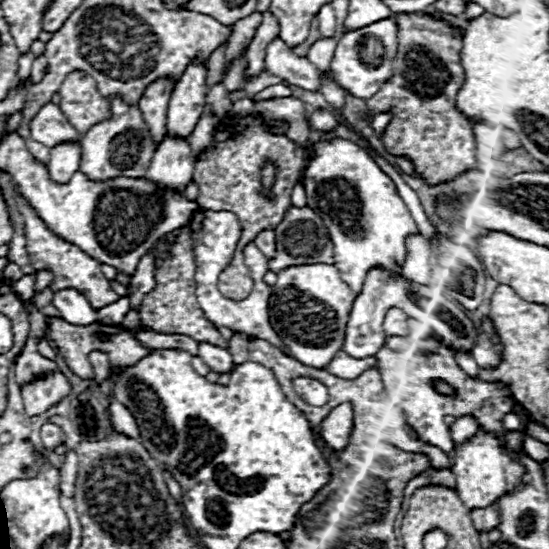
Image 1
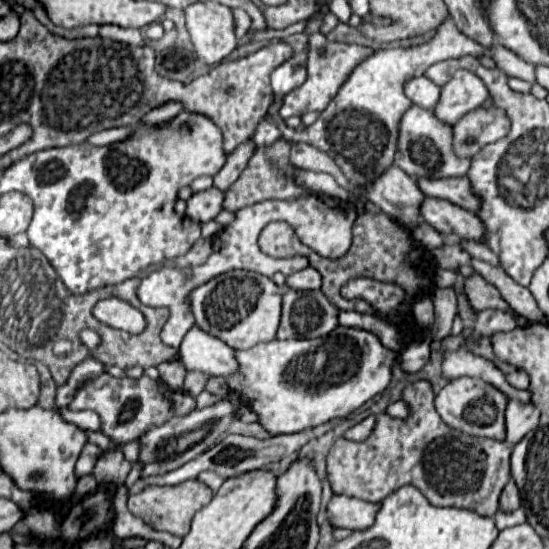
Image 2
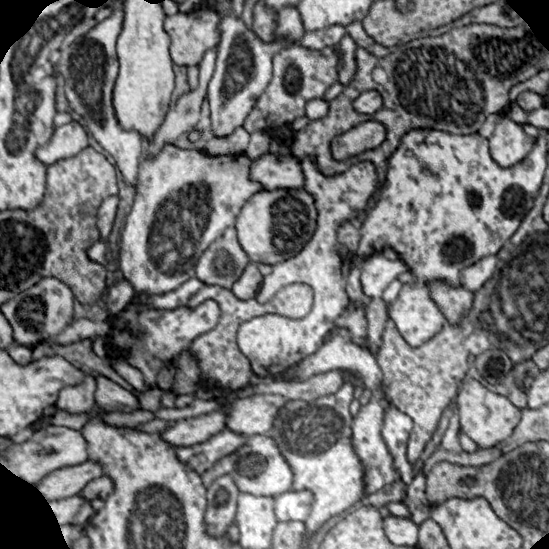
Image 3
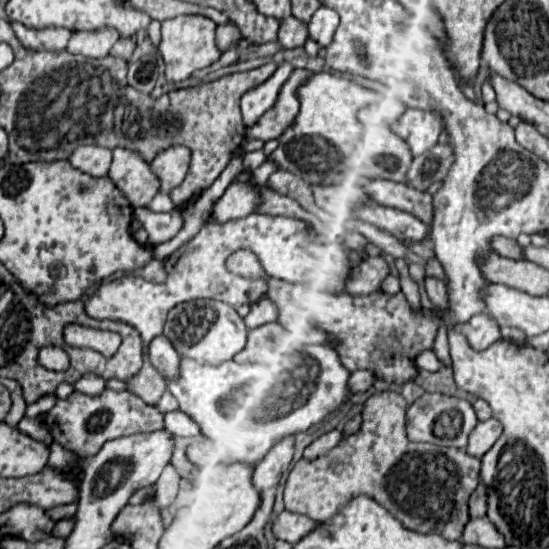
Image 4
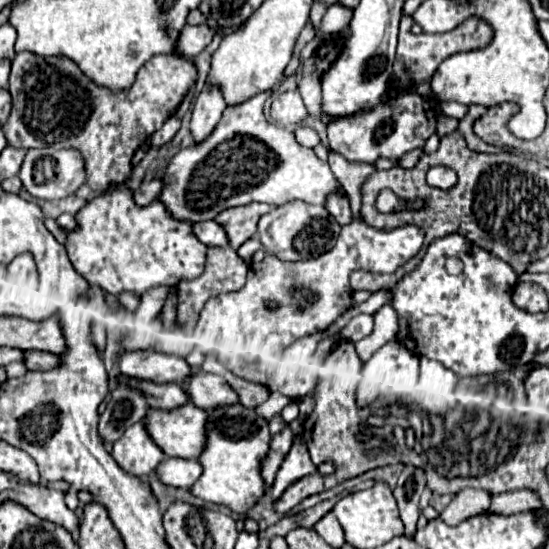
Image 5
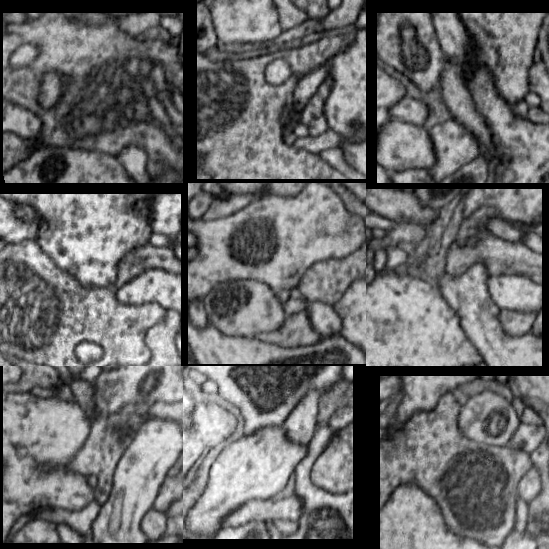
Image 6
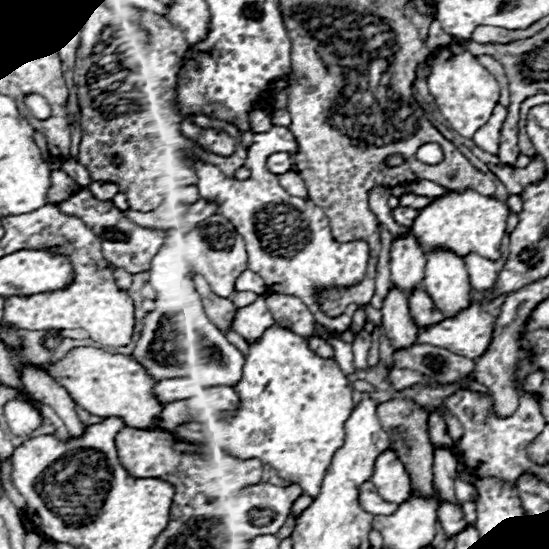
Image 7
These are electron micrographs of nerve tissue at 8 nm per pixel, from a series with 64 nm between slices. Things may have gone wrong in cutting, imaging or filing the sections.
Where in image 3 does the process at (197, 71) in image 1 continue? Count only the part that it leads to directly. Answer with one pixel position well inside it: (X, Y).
(193, 431)

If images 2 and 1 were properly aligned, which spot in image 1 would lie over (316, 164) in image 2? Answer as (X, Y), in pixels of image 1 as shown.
(156, 260)

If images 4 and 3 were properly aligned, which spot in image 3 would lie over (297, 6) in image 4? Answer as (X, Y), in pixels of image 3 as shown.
(432, 524)

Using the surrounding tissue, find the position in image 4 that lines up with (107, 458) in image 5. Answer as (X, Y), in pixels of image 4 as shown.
(443, 134)

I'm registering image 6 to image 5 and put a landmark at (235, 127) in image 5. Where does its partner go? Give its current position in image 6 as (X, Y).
(273, 412)

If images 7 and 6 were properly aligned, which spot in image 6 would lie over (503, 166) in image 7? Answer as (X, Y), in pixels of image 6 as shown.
(326, 18)

